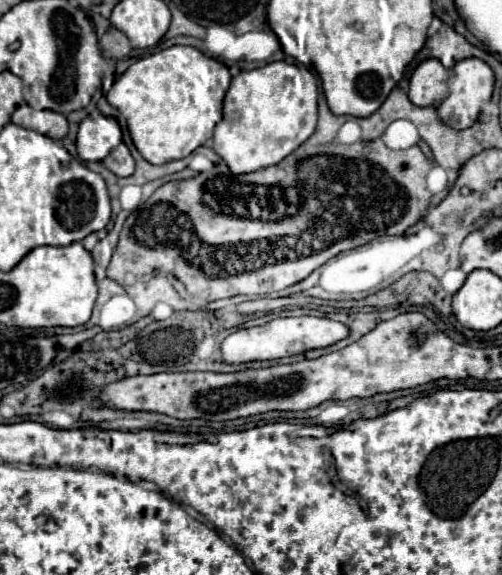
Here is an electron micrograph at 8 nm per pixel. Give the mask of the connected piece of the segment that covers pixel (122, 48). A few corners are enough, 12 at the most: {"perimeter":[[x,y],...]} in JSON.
{"perimeter":[[116,28],[100,38],[104,56],[124,58],[132,50]]}

